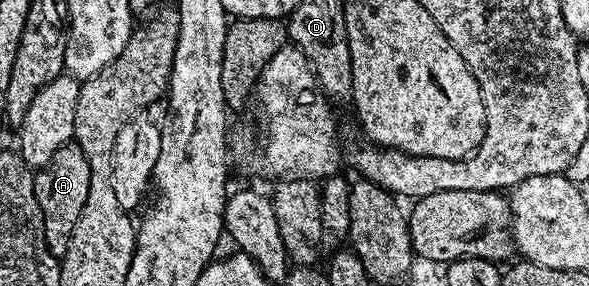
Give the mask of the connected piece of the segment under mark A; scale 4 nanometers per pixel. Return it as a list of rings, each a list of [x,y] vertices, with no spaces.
[[[74,142],[61,146],[48,164],[35,172],[35,197],[41,206],[45,242],[56,258],[62,258],[69,250],[77,218],[81,218],[81,210],[87,205],[90,177],[89,158],[85,158],[85,150]]]

